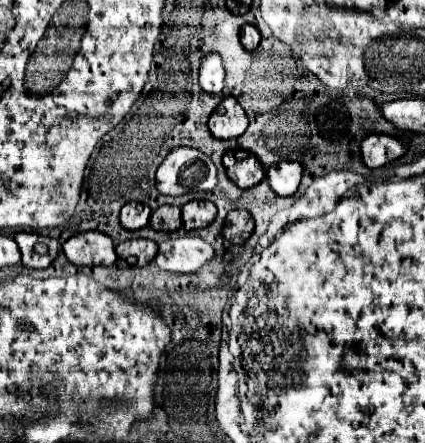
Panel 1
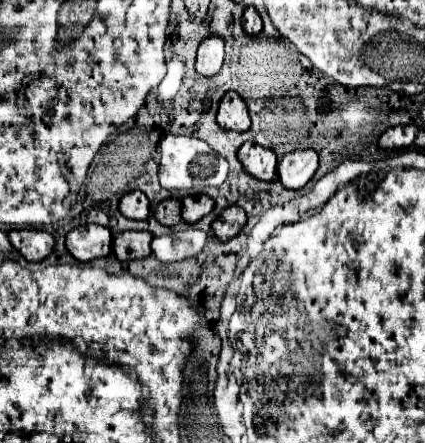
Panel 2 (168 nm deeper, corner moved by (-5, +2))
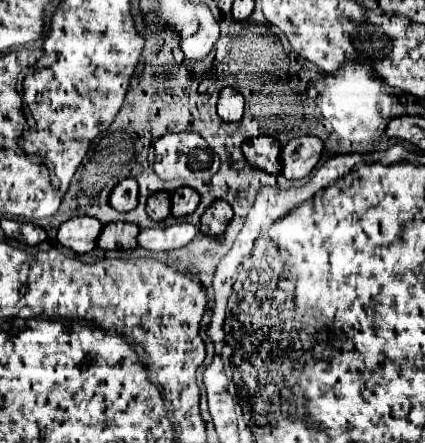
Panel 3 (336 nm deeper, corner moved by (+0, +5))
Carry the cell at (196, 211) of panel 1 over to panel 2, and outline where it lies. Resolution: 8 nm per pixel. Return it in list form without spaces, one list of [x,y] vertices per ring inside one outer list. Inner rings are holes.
[[[194,195],[182,199],[182,219],[186,223],[196,223],[204,215],[208,215],[214,209],[214,201],[206,195]]]

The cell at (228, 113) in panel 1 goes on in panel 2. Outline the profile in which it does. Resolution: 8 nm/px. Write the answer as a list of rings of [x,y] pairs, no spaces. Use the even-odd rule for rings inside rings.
[[[228,91],[218,109],[218,125],[228,131],[246,131],[250,127],[250,115],[244,99],[236,91]]]

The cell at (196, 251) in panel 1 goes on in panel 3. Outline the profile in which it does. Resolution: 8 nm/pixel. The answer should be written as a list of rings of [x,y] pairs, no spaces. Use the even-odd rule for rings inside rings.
[[[173,224],[167,228],[147,228],[137,236],[139,246],[151,252],[167,252],[175,248],[187,246],[197,236],[197,228],[193,224]]]

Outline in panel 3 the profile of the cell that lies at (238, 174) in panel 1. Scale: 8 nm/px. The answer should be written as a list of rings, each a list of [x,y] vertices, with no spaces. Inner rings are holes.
[[[267,136],[251,138],[243,142],[243,154],[249,162],[249,166],[257,170],[265,170],[267,174],[279,174],[281,162],[279,162],[279,142]]]

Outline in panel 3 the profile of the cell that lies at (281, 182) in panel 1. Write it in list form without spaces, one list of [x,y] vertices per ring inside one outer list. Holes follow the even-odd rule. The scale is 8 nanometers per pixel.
[[[317,136],[293,138],[281,150],[281,172],[287,180],[305,178],[319,162],[323,150],[323,142]]]

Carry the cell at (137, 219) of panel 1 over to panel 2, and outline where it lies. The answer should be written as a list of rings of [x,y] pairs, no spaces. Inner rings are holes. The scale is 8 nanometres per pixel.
[[[130,191],[130,193],[126,193],[120,199],[118,207],[120,207],[120,213],[124,217],[130,217],[130,219],[144,219],[150,213],[148,197],[142,191]]]

